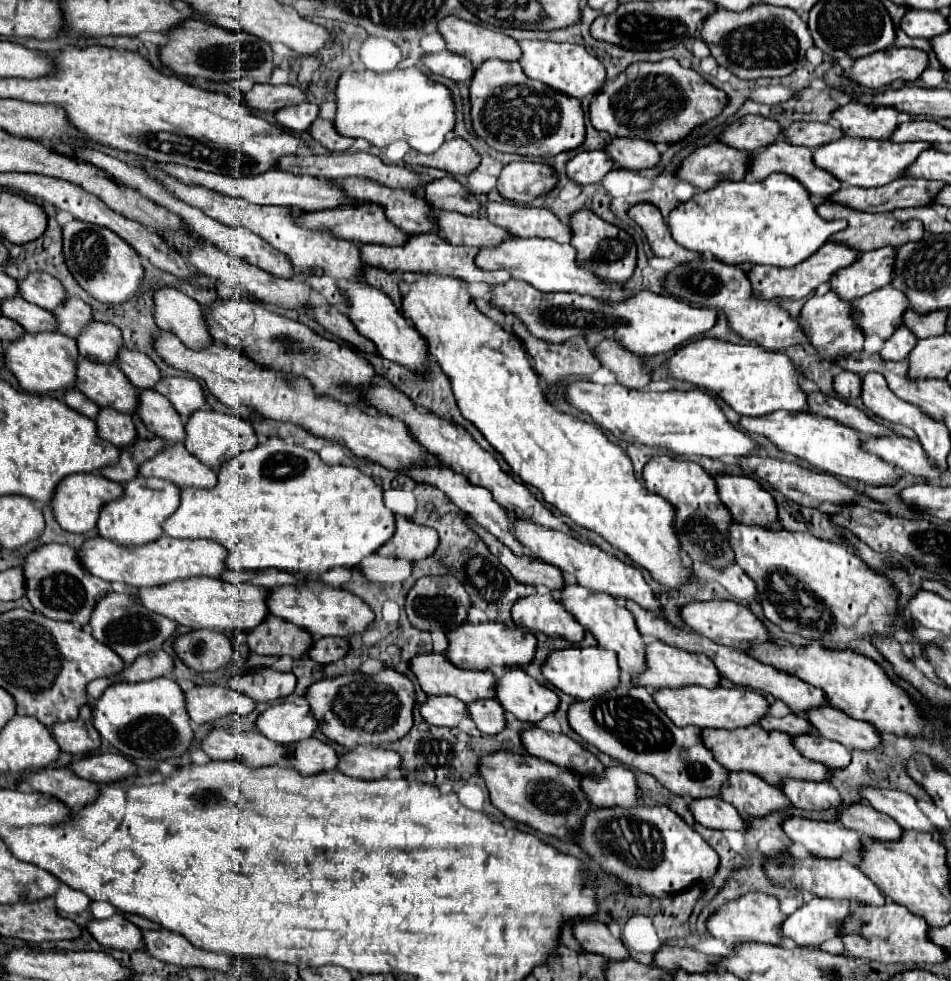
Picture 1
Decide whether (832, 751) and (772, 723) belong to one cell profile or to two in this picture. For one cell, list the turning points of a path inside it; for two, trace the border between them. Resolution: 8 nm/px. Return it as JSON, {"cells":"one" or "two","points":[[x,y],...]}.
{"cells":"two","points":[[793,738],[797,738],[801,735],[811,734],[813,731],[815,731]]}

